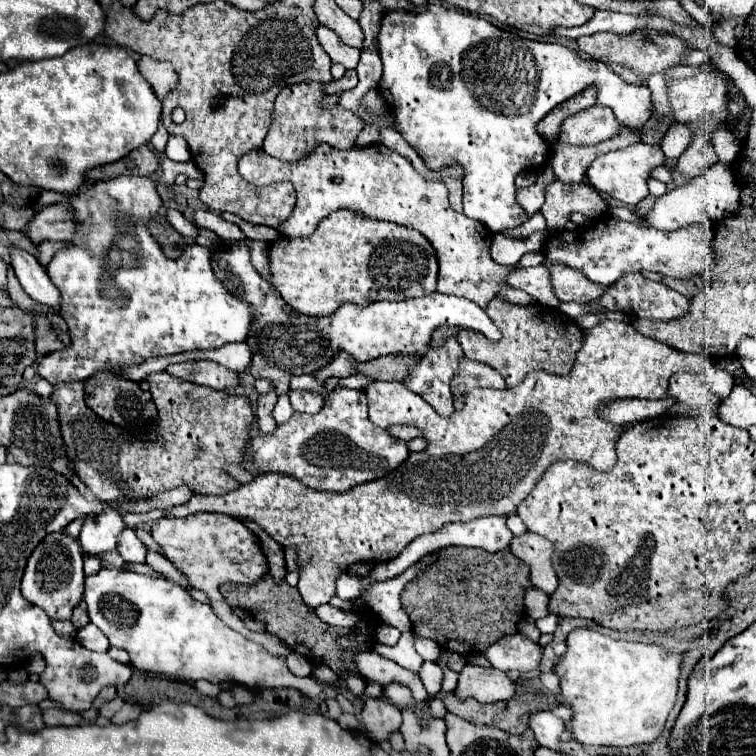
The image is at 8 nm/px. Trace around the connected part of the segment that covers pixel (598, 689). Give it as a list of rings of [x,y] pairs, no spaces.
[[[591,628],[573,630],[567,640],[567,652],[555,664],[555,674],[559,676],[559,694],[565,706],[573,710],[571,732],[573,740],[593,746],[633,746],[653,742],[671,712],[677,698],[677,680],[679,680],[679,656],[671,656],[657,644],[625,642],[603,636]]]

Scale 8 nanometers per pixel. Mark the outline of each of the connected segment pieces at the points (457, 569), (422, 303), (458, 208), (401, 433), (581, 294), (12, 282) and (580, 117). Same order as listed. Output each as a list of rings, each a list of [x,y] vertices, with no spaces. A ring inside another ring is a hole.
[[[449,546],[439,552],[435,564],[423,576],[405,586],[401,602],[417,636],[435,640],[443,650],[457,654],[481,654],[503,636],[517,634],[517,622],[525,616],[523,596],[529,588],[533,588],[529,582],[529,566],[511,556],[509,548],[491,554],[465,546]]]
[[[243,238],[243,240],[237,240],[237,242],[225,242],[223,244],[223,248],[221,250],[215,250],[213,254],[211,254],[211,268],[213,268],[213,272],[215,272],[215,278],[223,284],[229,276],[235,276],[235,278],[239,278],[239,286],[233,286],[231,290],[227,290],[227,292],[231,292],[231,296],[235,294],[235,298],[243,298],[247,304],[253,304],[253,312],[255,312],[255,320],[251,322],[251,336],[245,340],[247,342],[247,346],[251,348],[251,374],[255,376],[255,378],[267,378],[267,380],[271,380],[273,384],[275,384],[275,392],[277,392],[277,396],[281,396],[281,394],[287,394],[289,392],[289,380],[293,378],[293,376],[299,376],[299,374],[315,374],[315,372],[319,372],[319,368],[323,368],[325,364],[329,364],[333,358],[335,358],[335,354],[337,352],[347,352],[349,356],[353,356],[357,362],[369,362],[369,360],[375,360],[375,358],[379,358],[379,356],[389,356],[389,354],[425,354],[425,350],[429,348],[429,340],[431,340],[431,332],[439,326],[439,324],[451,324],[451,326],[463,326],[463,328],[471,328],[471,330],[479,330],[481,334],[485,334],[489,340],[497,341],[501,338],[501,333],[498,328],[492,323],[490,318],[486,315],[485,311],[481,309],[475,302],[471,302],[471,300],[467,300],[467,298],[459,298],[459,296],[447,296],[447,294],[439,294],[439,292],[433,292],[433,294],[429,294],[429,296],[423,296],[423,298],[411,298],[411,300],[403,300],[403,302],[373,302],[373,304],[369,304],[369,306],[365,306],[365,308],[359,308],[359,306],[355,306],[355,304],[343,304],[341,308],[337,308],[337,312],[333,312],[331,316],[325,316],[325,318],[321,318],[321,316],[303,316],[303,314],[299,314],[299,312],[295,312],[293,308],[289,308],[285,302],[283,302],[283,298],[281,298],[281,294],[273,288],[273,284],[271,282],[267,282],[255,268],[253,268],[253,264],[251,264],[251,254],[249,254],[249,250],[251,250],[251,240],[247,240],[247,238]]]
[[[445,178],[445,184],[449,188],[449,202],[456,212],[462,212],[462,181],[457,178]]]
[[[391,426],[389,432],[391,432],[395,438],[399,438],[399,440],[411,440],[411,438],[415,438],[415,436],[421,434],[421,432],[419,432],[417,428],[413,428],[413,426]]]
[[[557,264],[551,270],[551,284],[561,302],[579,302],[587,304],[603,296],[605,288],[601,284],[589,282],[581,272],[567,268],[563,264]]]
[[[9,268],[9,272],[7,272],[7,278],[9,278],[9,284],[7,284],[9,296],[11,296],[11,300],[13,300],[21,310],[25,310],[25,312],[51,312],[49,308],[39,306],[35,300],[31,300],[31,298],[23,292],[23,288],[21,288],[21,284],[19,284],[19,280],[17,280],[17,276],[15,276],[15,272],[13,272],[11,268]]]
[[[591,106],[587,110],[581,110],[561,124],[561,132],[557,136],[557,142],[565,144],[599,144],[603,140],[613,138],[619,134],[623,124],[615,120],[615,114],[611,108],[605,106]]]

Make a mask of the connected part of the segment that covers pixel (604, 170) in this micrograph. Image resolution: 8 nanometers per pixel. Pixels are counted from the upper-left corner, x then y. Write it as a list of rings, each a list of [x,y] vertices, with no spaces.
[[[638,142],[637,144],[628,146],[627,148],[615,150],[599,156],[587,170],[587,178],[589,184],[599,190],[599,192],[607,192],[611,198],[627,204],[627,206],[635,206],[639,200],[643,200],[649,190],[647,190],[647,174],[655,168],[663,164],[663,152],[659,146],[651,146]]]

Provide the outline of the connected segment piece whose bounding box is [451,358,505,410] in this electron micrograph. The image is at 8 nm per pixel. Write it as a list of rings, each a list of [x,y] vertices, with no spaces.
[[[463,358],[457,374],[451,380],[451,392],[455,400],[455,410],[461,410],[465,404],[465,394],[473,388],[495,388],[503,390],[505,380],[497,370],[491,370],[487,364],[479,364]]]

